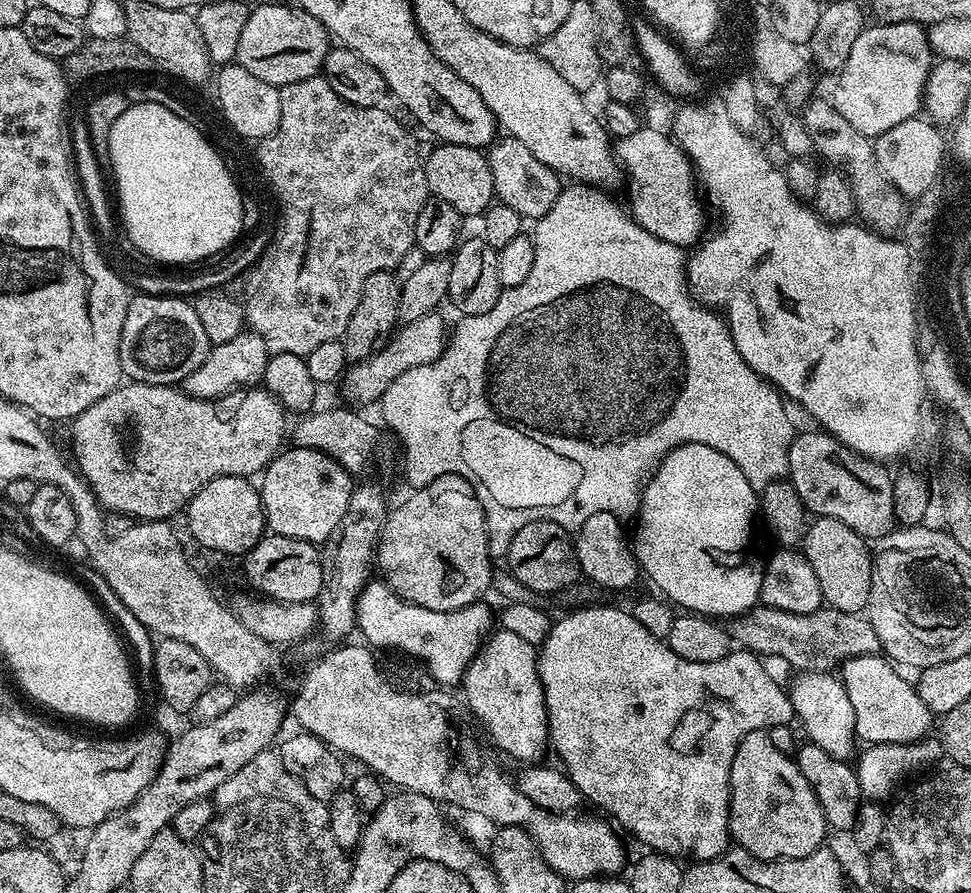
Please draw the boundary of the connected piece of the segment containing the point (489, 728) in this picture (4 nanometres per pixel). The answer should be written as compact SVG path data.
M500 628L493 631L488 639L481 644L476 652L475 658L468 664L468 669L464 671L462 681L462 700L467 711L471 713L474 720L484 727L484 732L505 752L508 756L513 756L520 762L536 762L543 754L544 748L549 747L548 739L548 711L546 710L546 700L544 698L544 687L538 674L537 645L525 642L523 638L518 638L510 634L510 630Z

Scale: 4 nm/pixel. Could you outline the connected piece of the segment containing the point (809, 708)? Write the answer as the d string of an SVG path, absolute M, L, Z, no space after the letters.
M805 672L797 675L789 696L793 713L801 720L813 744L819 744L827 753L840 759L849 759L850 752L856 743L856 727L854 726L854 706L846 693L843 681L837 675L827 672Z

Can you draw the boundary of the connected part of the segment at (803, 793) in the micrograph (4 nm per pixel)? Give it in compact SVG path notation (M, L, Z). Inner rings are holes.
M767 731L746 734L734 754L728 783L728 831L739 847L745 848L759 860L806 858L806 854L814 854L814 850L825 847L830 829L822 806L810 782L806 782L802 770L798 770L795 759L789 753L787 756L768 736L771 735Z

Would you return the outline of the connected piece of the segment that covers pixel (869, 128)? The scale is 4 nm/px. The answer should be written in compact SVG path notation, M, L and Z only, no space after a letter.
M903 20L893 24L873 23L858 34L850 49L850 58L835 77L836 89L830 94L830 101L846 121L856 125L864 136L875 138L892 126L915 117L924 103L924 84L934 65L934 53L928 44L928 33L923 23Z

